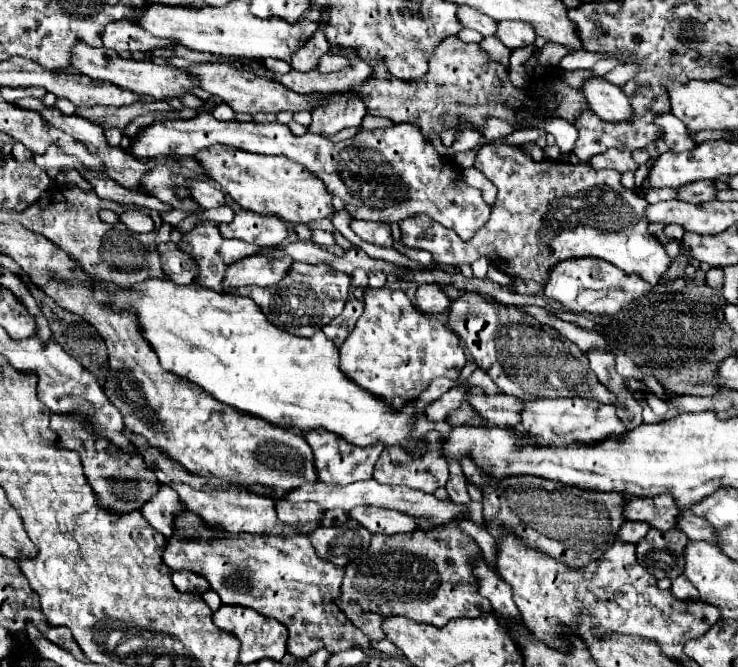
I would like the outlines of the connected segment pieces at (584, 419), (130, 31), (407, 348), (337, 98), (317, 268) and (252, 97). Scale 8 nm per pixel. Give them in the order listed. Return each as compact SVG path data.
M557 398L557 400L527 400L521 428L535 436L539 442L549 446L569 446L569 444L595 444L609 436L621 436L627 432L623 422L615 416L613 404L587 402L583 398Z
M111 22L105 28L103 34L103 44L105 48L111 48L115 52L147 52L155 48L175 48L179 46L171 38L155 38L153 34L145 32L133 22Z
M367 288L363 302L365 302L365 310L363 310L361 318L357 320L353 332L347 336L347 340L341 344L341 350L339 350L339 354L341 354L339 368L351 382L355 382L363 390L371 392L373 396L381 398L393 410L399 410L403 404L415 400L419 396L419 392L423 388L427 388L427 384L433 378L437 378L437 376L445 376L451 380L459 378L467 358L465 358L465 352L461 348L457 334L453 330L449 330L445 324L441 324L437 318L433 318L433 316L429 318L427 314L423 314L403 290Z
M351 92L331 94L323 106L317 106L313 110L313 122L309 126L309 132L337 134L343 128L361 126L365 114L367 114L367 106L363 98Z
M295 262L291 274L283 280L283 290L261 290L261 296L255 296L255 300L267 316L277 318L277 326L281 330L295 336L313 336L329 320L337 318L343 312L349 288L351 278L327 264L305 266L301 262Z
M227 62L191 66L191 68L187 68L187 74L191 74L191 78L197 78L201 90L209 92L211 96L219 96L225 104L229 104L233 108L233 112L249 112L249 114L273 112L273 114L277 114L281 110L291 110L291 112L313 110L313 106L309 108L309 104L307 104L307 96L291 92L283 84L273 82L265 76L257 76L247 70L239 70L237 66L227 64Z

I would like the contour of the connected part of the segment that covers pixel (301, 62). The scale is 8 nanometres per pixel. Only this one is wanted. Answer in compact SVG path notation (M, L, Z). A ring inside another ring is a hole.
M317 34L315 38L311 38L311 42L307 42L307 46L303 46L303 50L297 50L291 56L291 68L297 72L317 70L319 60L325 52L329 52L327 40L323 38L323 34Z

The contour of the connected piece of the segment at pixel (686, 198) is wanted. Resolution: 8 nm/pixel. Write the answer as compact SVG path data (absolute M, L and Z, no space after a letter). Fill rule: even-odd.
M699 180L691 182L687 186L677 188L677 200L681 202L691 202L691 204L705 204L709 200L715 200L715 186L709 180Z

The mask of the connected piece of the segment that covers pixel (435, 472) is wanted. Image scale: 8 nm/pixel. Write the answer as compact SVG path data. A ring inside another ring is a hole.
M431 430L425 434L425 440L433 442L433 444L427 444L427 450L419 458L411 458L411 454L401 446L385 448L379 456L379 462L375 464L373 478L379 480L381 484L405 484L409 488L423 490L423 492L435 492L437 488L445 486L445 482L449 480L449 470L447 470L447 462L443 458L443 454L441 454L441 444L439 444L441 436L437 430Z

